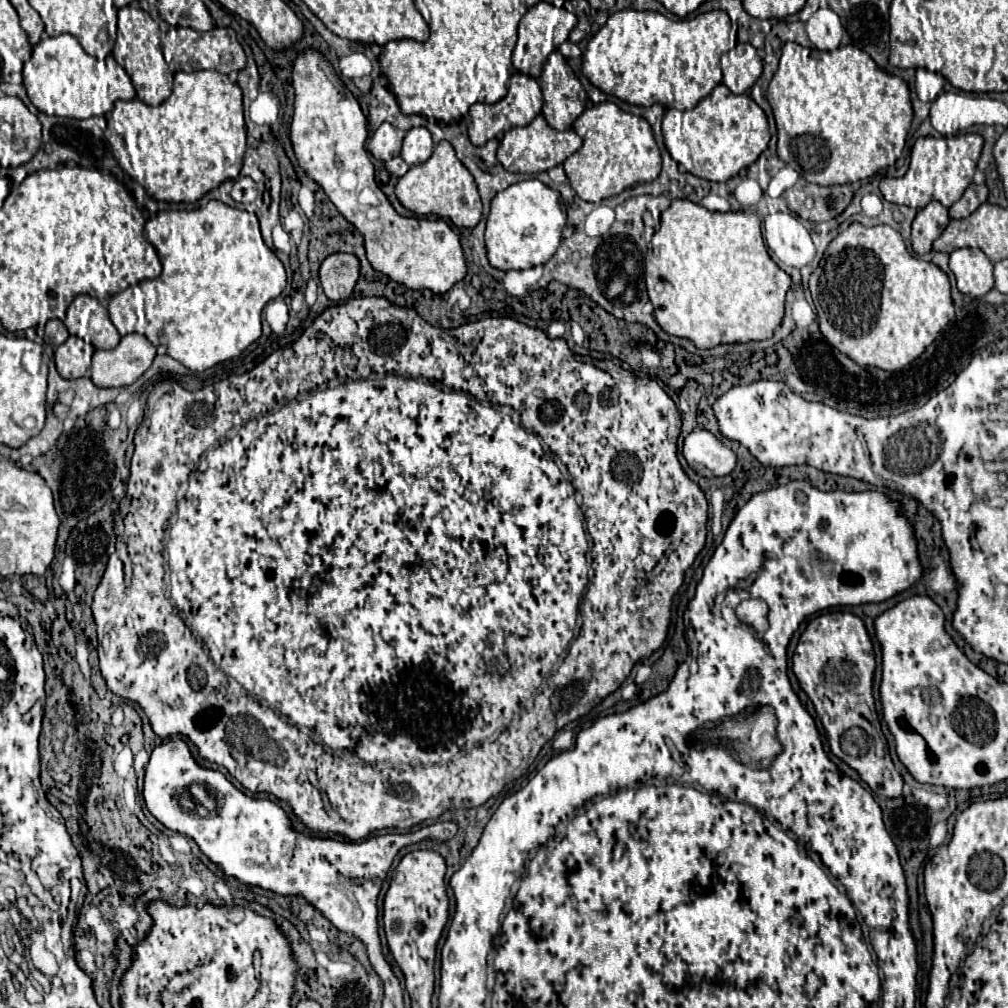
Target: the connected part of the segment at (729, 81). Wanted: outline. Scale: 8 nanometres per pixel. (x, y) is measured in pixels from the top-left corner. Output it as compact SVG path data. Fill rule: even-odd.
M737 43L731 51L721 57L723 83L733 93L747 93L763 71L763 63L749 43Z

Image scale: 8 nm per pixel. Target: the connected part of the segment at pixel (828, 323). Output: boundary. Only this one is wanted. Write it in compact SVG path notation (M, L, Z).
M851 223L829 243L819 267L811 273L809 291L823 337L855 363L871 365L883 371L899 371L907 367L955 317L947 275L933 263L909 255L901 233L889 225L863 227L861 223Z

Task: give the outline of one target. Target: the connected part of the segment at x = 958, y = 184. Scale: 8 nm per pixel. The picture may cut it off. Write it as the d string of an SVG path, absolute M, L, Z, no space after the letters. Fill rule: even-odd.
M977 133L955 137L919 137L911 149L911 163L907 173L901 179L883 179L879 183L879 191L889 203L907 205L917 211L923 209L929 201L939 201L943 207L951 207L971 185L981 147L983 139Z

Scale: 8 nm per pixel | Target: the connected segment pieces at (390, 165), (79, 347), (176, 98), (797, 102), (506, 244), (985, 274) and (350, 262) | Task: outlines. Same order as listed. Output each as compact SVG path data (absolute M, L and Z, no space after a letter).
M393 157L391 161L385 163L385 167L387 167L387 171L393 173L395 177L403 177L403 175L407 173L407 169L409 169L409 165L407 165L401 157Z
M71 335L55 349L55 365L63 379L79 379L90 368L95 348Z
M213 69L175 73L173 93L159 107L149 107L139 99L117 101L111 119L107 121L105 139L109 141L119 167L127 171L137 183L141 183L149 197L169 203L195 203L221 183L239 177L245 153L245 121L241 97L243 95L239 85L231 83L225 73Z
M785 43L779 69L767 89L767 101L773 105L777 123L779 159L793 167L805 181L821 187L867 179L879 169L895 165L905 147L907 131L913 119L907 83L901 77L879 69L865 51L853 45L845 45L835 51L819 51L803 49L797 43Z
M539 179L519 181L497 193L491 201L485 229L485 249L491 267L511 271L547 263L561 243L565 217L565 205L559 191L543 185Z
M955 249L949 257L949 269L963 295L983 297L993 289L993 263L981 249Z
M331 253L319 269L323 293L331 301L343 301L353 293L359 279L359 259L351 253Z

